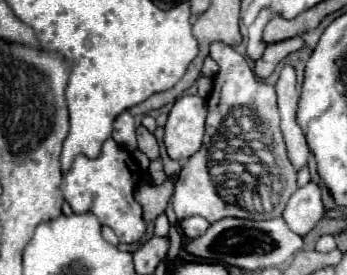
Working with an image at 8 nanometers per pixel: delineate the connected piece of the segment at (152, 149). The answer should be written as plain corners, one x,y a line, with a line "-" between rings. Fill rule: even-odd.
139,126
139,128
137,128
137,140
139,140
139,150
141,150
149,160
157,160
157,158
159,158
157,140
155,140
155,136
153,136
145,126

